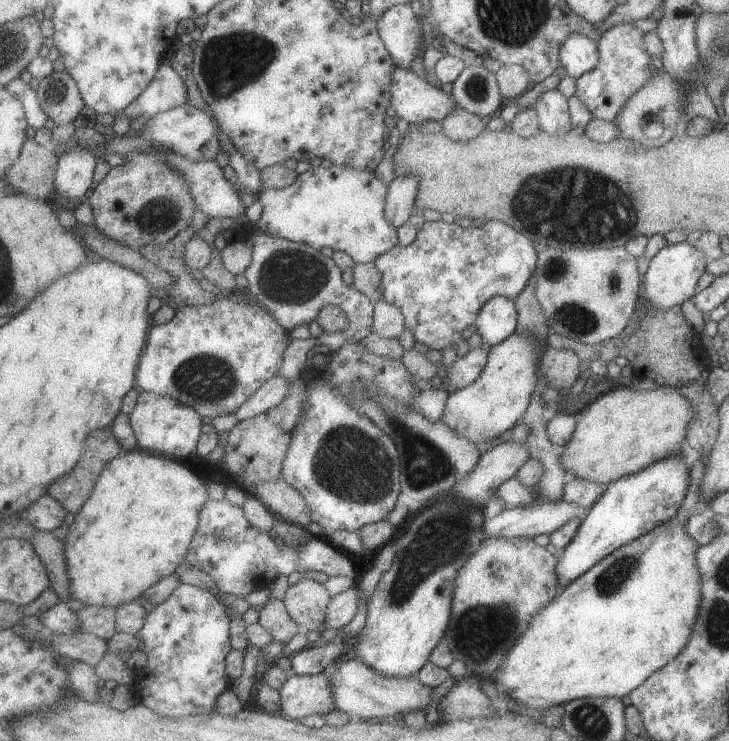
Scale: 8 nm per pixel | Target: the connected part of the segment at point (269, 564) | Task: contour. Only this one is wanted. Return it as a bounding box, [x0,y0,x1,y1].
[186,499,358,598]

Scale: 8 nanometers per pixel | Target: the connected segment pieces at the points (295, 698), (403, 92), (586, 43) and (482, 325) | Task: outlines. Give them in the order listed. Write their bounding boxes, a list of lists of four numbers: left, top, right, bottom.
[[280,674,337,721],[392,67,460,123],[558,34,599,79],[475,296,518,347]]

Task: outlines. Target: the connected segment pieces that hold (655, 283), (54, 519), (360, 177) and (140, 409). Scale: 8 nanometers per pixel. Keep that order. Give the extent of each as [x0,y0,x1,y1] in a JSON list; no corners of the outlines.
[[639,241,705,310],[24,494,67,531],[221,164,399,276],[111,391,203,460]]

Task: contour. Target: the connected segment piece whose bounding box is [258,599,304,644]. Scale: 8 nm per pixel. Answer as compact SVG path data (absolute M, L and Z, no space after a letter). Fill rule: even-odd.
M271 599L261 607L258 620L273 636L276 642L286 643L300 634L302 627L298 625L287 610L284 599Z

